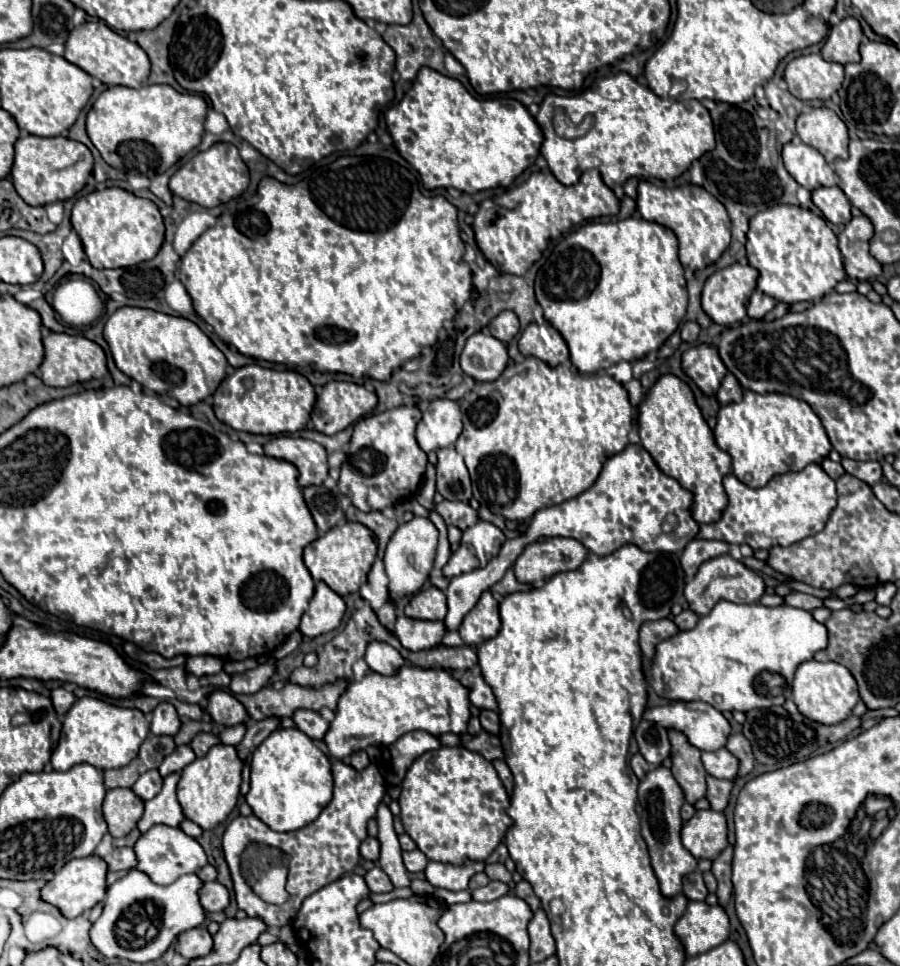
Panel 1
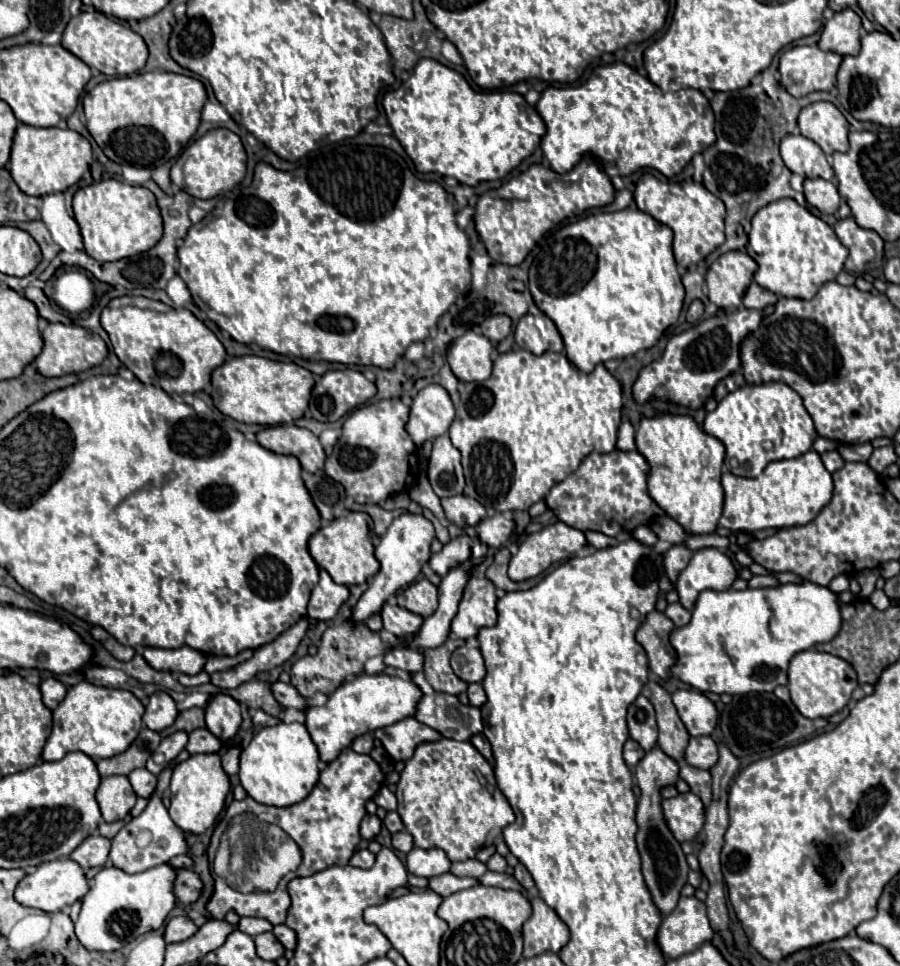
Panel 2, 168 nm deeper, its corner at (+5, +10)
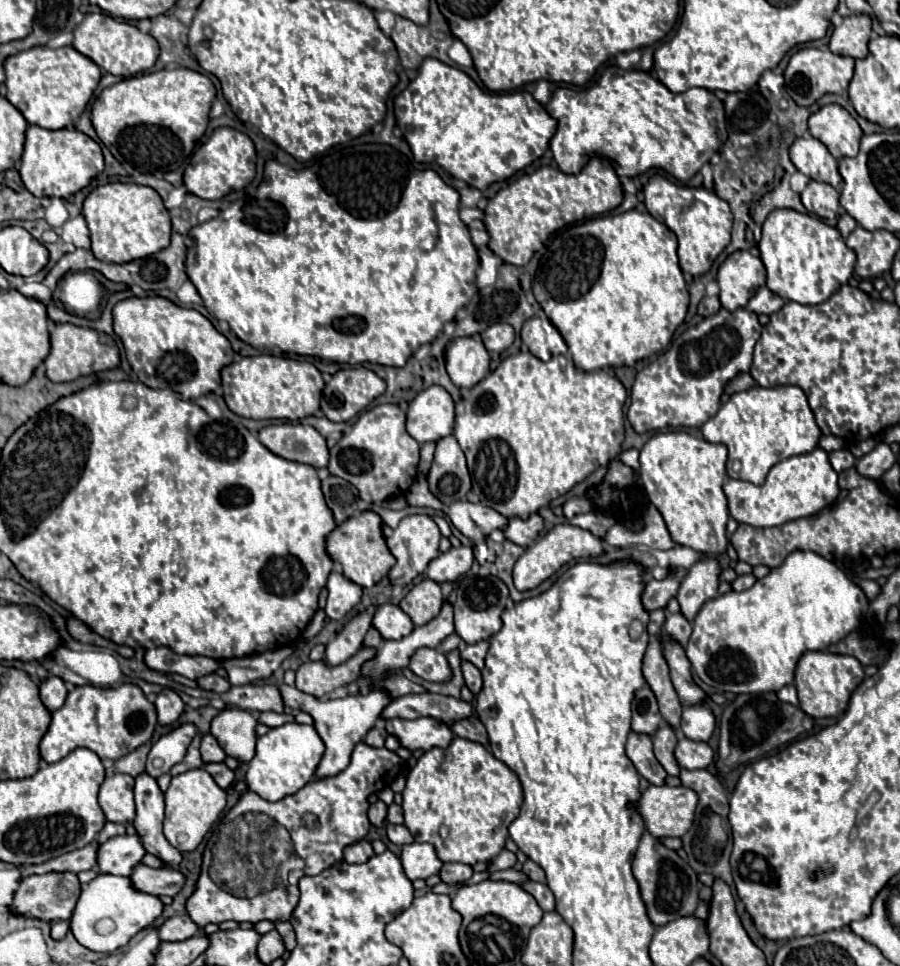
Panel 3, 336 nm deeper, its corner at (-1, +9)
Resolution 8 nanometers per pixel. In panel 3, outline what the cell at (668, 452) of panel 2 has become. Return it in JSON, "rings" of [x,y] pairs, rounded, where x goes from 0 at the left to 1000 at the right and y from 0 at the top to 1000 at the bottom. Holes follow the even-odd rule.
{"rings":[[[729,448],[711,467],[711,496],[722,521],[736,531],[747,558],[778,572],[807,570],[809,519],[802,508],[807,494],[807,461],[787,459],[767,448]]]}

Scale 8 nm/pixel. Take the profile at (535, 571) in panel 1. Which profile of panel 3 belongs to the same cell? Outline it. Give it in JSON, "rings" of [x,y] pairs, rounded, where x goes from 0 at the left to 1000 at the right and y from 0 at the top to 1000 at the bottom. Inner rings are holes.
{"rings":[[[631,541],[618,543],[607,554],[596,558],[589,566],[584,566],[580,577],[573,581],[573,585],[571,585],[571,606],[573,606],[576,612],[593,610],[602,601],[607,601],[611,595],[616,595],[633,579],[656,579],[656,577],[664,577],[667,572],[669,572],[669,558],[660,556],[656,550],[649,550],[649,548],[631,543]]]}

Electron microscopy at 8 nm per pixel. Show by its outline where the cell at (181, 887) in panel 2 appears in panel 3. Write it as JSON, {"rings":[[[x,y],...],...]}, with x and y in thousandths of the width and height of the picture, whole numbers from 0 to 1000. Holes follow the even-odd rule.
{"rings":[[[156,895],[153,900],[149,900],[144,910],[149,912],[151,920],[171,924],[176,929],[180,927],[193,929],[207,914],[204,906],[198,900],[169,900],[164,895]]]}

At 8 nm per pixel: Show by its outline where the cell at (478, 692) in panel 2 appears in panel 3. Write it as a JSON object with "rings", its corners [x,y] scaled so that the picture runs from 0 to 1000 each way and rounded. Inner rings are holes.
{"rings":[[[513,684],[513,697],[516,697],[518,711],[524,715],[524,719],[531,719],[536,715],[536,699],[533,699],[533,695],[527,688]]]}

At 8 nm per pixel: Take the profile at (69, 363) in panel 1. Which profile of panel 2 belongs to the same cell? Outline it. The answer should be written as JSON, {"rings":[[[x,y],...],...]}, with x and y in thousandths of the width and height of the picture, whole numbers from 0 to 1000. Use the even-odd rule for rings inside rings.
{"rings":[[[53,335],[53,340],[47,344],[47,350],[49,350],[49,362],[40,371],[40,379],[42,379],[42,385],[53,391],[71,389],[71,387],[80,387],[80,385],[82,387],[93,385],[102,379],[113,377],[113,373],[120,369],[118,354],[109,346],[104,346],[91,337]]]}

